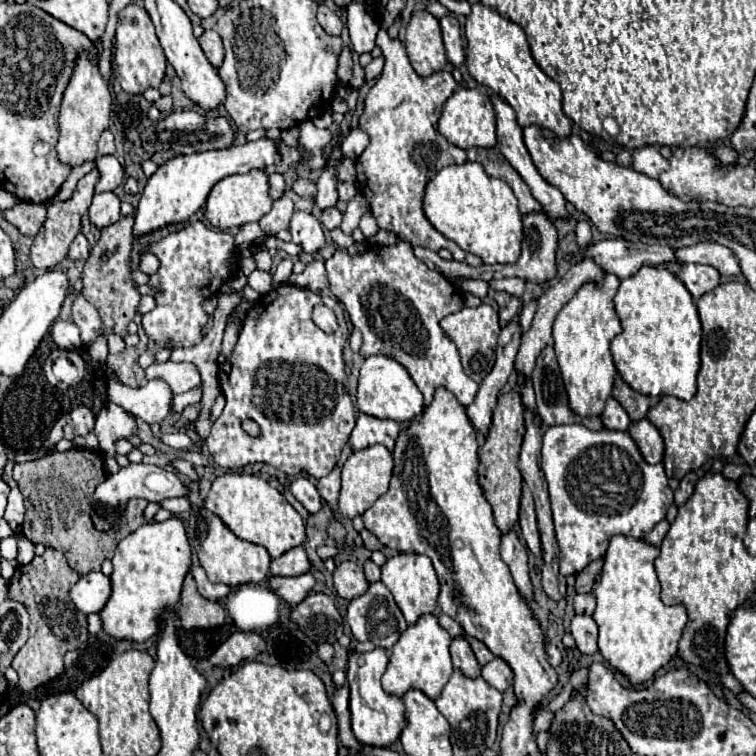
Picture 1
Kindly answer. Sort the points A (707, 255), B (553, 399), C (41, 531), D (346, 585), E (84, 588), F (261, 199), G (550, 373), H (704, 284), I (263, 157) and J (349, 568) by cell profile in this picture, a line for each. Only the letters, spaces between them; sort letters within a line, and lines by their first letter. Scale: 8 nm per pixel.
A
B G
C
D J
E
F
H
I

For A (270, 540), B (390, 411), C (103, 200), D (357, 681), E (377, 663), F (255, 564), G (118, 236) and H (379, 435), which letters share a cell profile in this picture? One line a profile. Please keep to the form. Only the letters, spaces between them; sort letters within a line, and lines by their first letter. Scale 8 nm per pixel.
A
B
C
D E
F
G
H

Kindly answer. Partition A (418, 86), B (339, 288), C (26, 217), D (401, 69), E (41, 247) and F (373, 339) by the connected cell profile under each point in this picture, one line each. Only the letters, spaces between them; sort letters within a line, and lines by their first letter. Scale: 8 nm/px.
A D
B F
C
E

